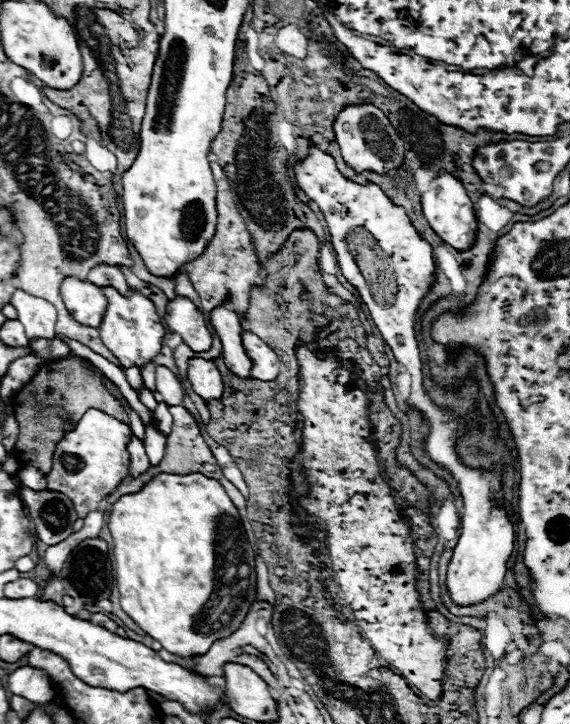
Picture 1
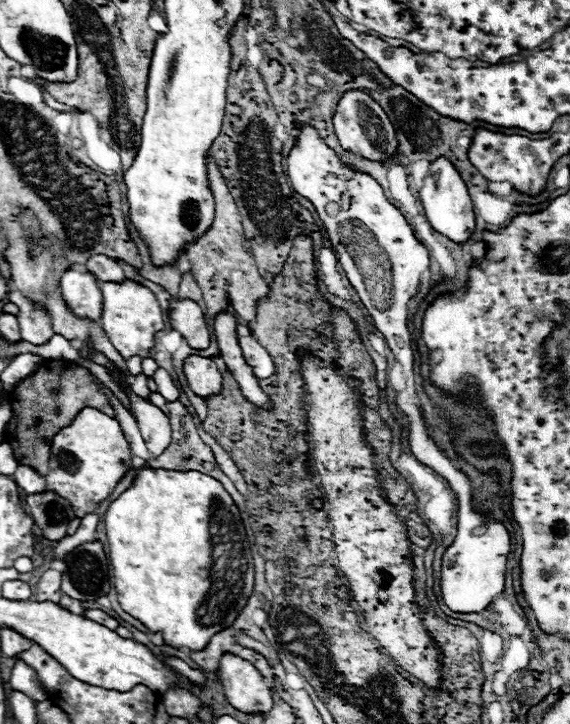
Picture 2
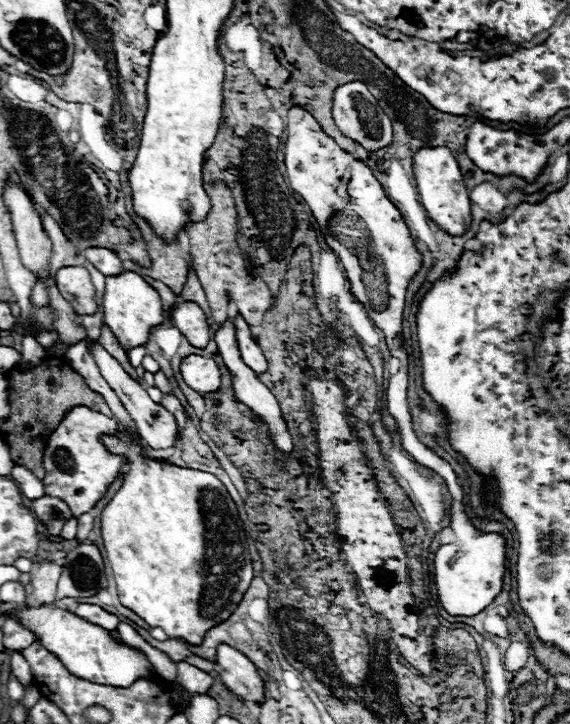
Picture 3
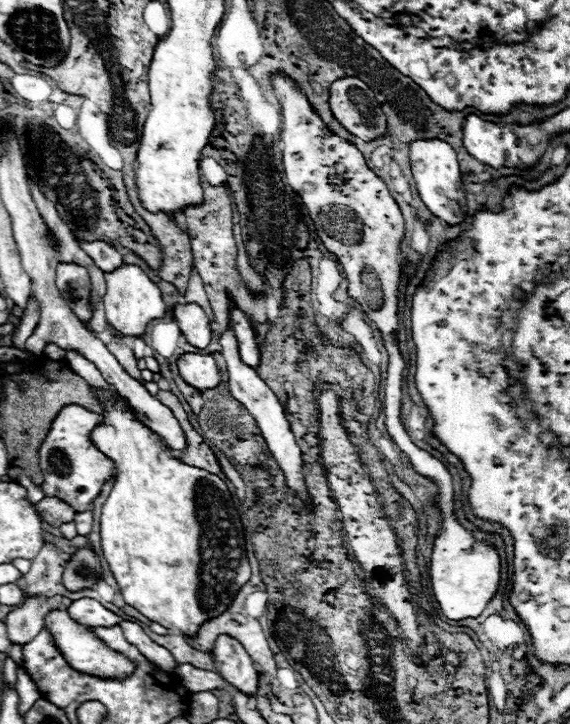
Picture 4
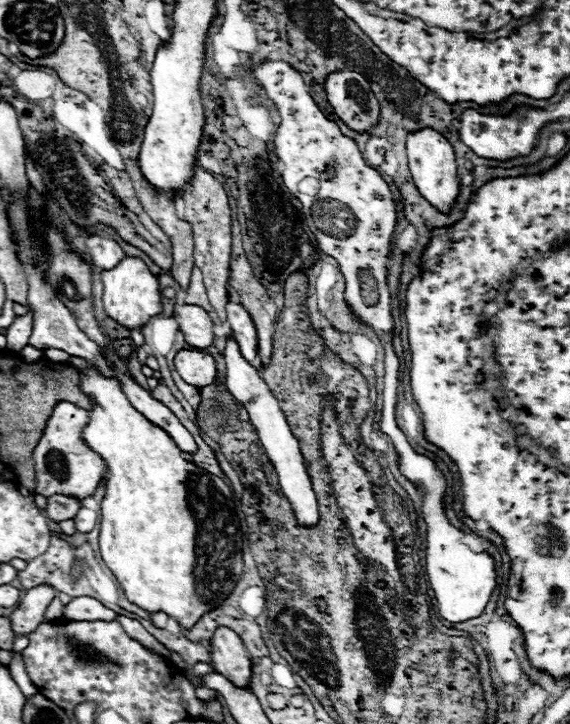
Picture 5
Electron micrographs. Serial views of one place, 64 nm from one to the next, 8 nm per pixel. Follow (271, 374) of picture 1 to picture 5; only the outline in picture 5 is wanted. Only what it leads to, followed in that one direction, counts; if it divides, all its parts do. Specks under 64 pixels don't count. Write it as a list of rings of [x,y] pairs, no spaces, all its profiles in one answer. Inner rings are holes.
[[[228,302],[226,314],[228,314],[228,324],[232,328],[232,336],[238,342],[244,360],[254,364],[258,360],[258,342],[256,342],[256,328],[250,314],[238,302]]]

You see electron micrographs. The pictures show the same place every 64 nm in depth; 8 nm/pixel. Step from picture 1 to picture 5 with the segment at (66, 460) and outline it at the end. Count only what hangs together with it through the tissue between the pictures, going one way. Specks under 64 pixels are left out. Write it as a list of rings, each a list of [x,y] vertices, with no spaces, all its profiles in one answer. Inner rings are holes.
[[[60,402],[50,420],[46,422],[44,434],[38,442],[38,446],[34,448],[34,468],[36,468],[36,492],[42,496],[52,496],[52,494],[64,494],[64,496],[72,496],[78,500],[84,500],[88,496],[92,496],[98,488],[98,484],[102,482],[102,478],[108,474],[108,466],[102,460],[102,456],[98,456],[98,452],[94,452],[82,438],[82,430],[88,424],[88,412],[78,408],[72,402]]]

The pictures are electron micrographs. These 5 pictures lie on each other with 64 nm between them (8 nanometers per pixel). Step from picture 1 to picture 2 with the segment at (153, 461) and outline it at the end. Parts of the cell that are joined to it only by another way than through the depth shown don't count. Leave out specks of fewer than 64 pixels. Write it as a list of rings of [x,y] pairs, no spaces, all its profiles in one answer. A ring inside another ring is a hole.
[[[130,392],[130,402],[136,412],[138,428],[142,432],[142,438],[146,442],[146,448],[154,454],[160,456],[168,446],[170,446],[170,418],[164,416],[154,404],[138,398],[134,392]]]

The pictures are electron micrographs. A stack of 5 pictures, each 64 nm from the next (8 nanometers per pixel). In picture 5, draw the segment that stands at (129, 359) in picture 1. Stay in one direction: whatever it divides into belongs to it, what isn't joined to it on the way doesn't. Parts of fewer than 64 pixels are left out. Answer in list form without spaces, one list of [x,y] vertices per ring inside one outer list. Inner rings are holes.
[[[122,258],[120,264],[112,270],[102,270],[104,282],[104,310],[106,314],[116,320],[120,326],[134,330],[148,324],[148,320],[162,312],[162,292],[156,276],[150,274],[148,266],[140,258]]]

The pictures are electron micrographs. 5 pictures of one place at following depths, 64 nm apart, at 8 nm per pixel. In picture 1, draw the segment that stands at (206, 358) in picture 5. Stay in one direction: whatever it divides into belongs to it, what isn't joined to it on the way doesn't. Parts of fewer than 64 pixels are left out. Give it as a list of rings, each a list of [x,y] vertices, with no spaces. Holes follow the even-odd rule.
[[[190,358],[188,362],[188,380],[192,390],[202,396],[204,400],[218,400],[224,392],[222,376],[212,360],[204,358]]]

